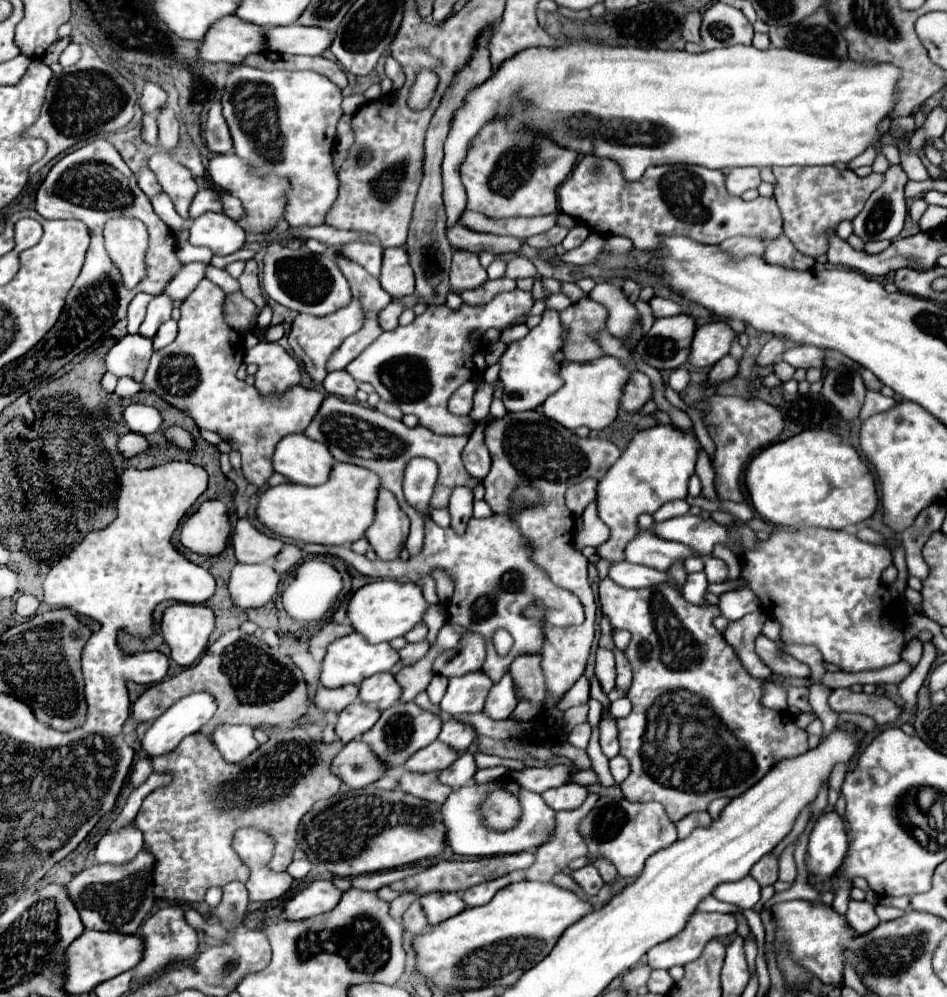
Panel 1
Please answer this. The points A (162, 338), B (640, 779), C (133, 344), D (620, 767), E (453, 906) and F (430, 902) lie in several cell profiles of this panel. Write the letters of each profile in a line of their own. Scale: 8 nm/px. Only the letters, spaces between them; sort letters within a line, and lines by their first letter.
A
B
C
D
E F

